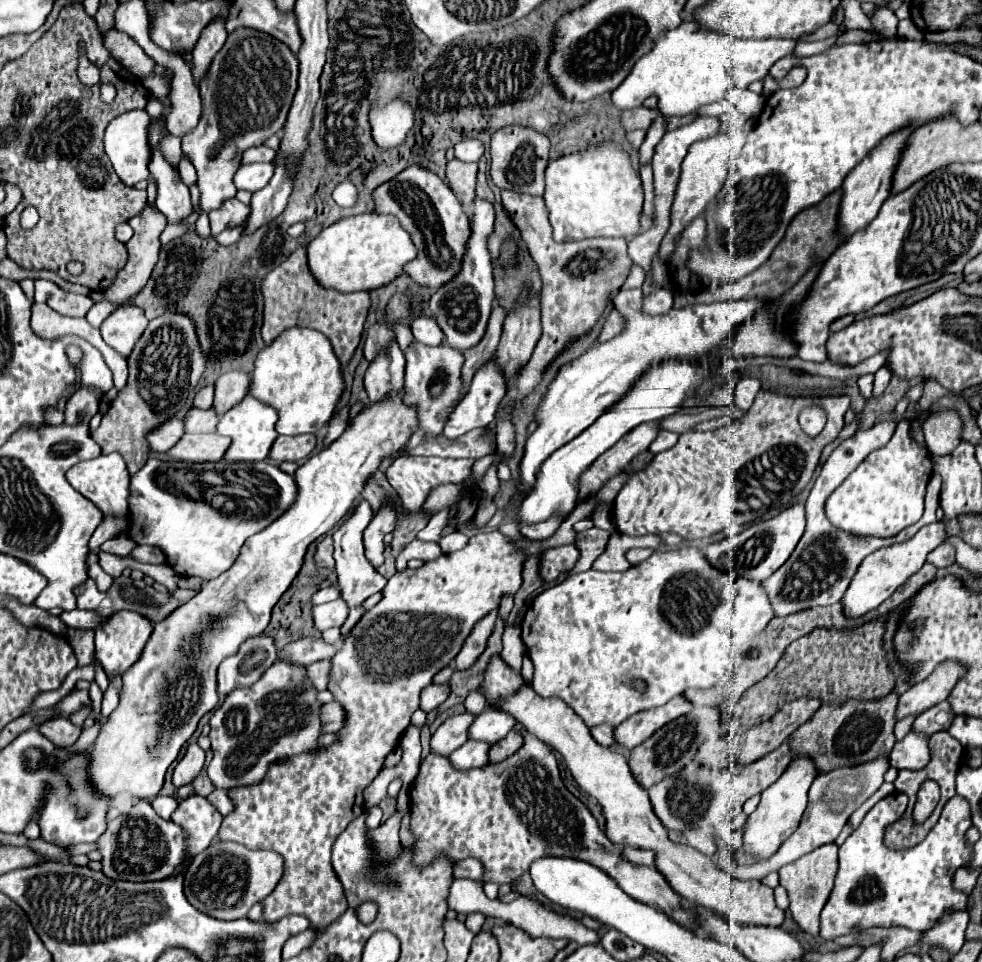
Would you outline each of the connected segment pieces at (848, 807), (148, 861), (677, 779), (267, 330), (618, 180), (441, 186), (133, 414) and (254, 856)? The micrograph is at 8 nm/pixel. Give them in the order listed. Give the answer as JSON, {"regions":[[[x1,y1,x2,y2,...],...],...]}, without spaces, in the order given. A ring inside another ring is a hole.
{"regions":[[[878,756,876,760,868,760,864,764,858,764,858,766,848,766,848,768,834,768,832,772,824,772,824,774,818,774,818,778,814,780,812,788,810,788,810,794,808,794,808,808,800,820,800,826,798,830,778,848,778,852,774,856,770,856,766,862,759,862,753,865,742,866,738,864,734,859,719,861,718,858,713,855,712,860,717,866,727,873,732,878,740,880,762,880,768,872,774,872,782,866,786,866,788,862,794,862,798,860,800,856,824,846,824,844,830,844,838,838,838,834,842,832,844,824,848,822,848,818,852,816,854,810,858,810,878,788,880,784,884,782,884,774,888,772,890,768,890,758,888,756]],[[140,800,130,814,122,814,108,822,108,830,98,840,104,874,112,880,156,882,174,876,184,864,184,828,162,820,148,800]],[[786,742,752,764,746,766,732,764,718,772,700,766,696,762,690,762,684,768,684,772,676,772,676,776,668,776,668,780,660,780,660,784,654,784,648,790,650,802,654,806,656,816,668,830,678,830,678,832,692,830,698,828,704,818,706,818,706,826,730,822,742,812,744,802,754,794,764,792,774,780,778,780,790,762,792,762,792,748]],[[306,246,296,248,278,268,274,268,262,282,264,294,264,324,262,324,262,338,266,344,272,344,280,332,300,326,312,328,326,334,334,346,334,352,342,366,348,364,356,346,360,344,360,336,364,330,364,322,370,310,370,292,336,292,334,288,320,286,310,268,306,258]],[[604,140,604,144,596,144,596,148,588,148,588,152,574,152,572,156,562,156,560,160,552,160,545,170,545,192,543,195,552,234,556,242,566,240,584,240,596,236,636,236,640,230,640,214,644,204,644,192,640,174,632,168,630,154,620,146,612,144,612,140]],[[410,166,394,180,378,186,374,190,374,200,374,212,394,214,410,232,418,248,418,256,410,264,406,264,406,274,416,284,436,290,440,288,440,284,448,284,448,280,452,280,452,276,460,272,460,264,464,260,464,244,470,236,470,220,452,190,434,172,422,166]],[[168,310,164,316,152,320,128,356,128,370,130,378,126,388,120,390,108,414,102,418,100,428,92,432,92,438,100,444,102,454,122,454,130,476,134,476,150,456,146,434,164,424,164,420,176,416,176,412,186,406,190,392,196,388,206,370,206,356,200,348,196,326,192,324,190,316,186,316,186,312],[166,324,170,324,170,336,162,336,162,342,158,344,158,332,164,330],[150,348,154,348,154,352,150,352]],[[214,840,210,848,200,852,184,874,184,894,192,906,218,920,244,918,248,910,266,898,284,874,284,858,278,852,250,850,242,844]]]}

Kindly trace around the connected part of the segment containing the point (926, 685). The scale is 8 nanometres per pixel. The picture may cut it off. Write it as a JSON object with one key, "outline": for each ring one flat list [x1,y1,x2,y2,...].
{"outline":[[956,660,940,662,928,678,924,678,920,684,914,684,900,696,896,718,900,720,908,714,922,714,934,704,946,700,960,676,964,676,964,664,956,664]]}

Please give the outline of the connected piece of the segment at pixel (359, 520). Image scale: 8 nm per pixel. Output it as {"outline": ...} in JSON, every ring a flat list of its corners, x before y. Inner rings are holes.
{"outline":[[360,500,358,508,354,510,354,514,340,526,340,530,336,530,332,534,334,538,334,560,336,560,336,574,338,574,338,582,340,582,340,590,342,590,342,598,346,600,348,608,350,608,350,616,346,618,344,626,342,626,342,638,348,636,348,632,352,630,352,626,356,626,356,620,360,620,360,616,364,616,364,600,368,596,372,596,374,592,380,592,386,586,386,578,380,576,376,572,376,568,372,568,372,564,368,564,368,558,364,556,364,544,362,544,362,530,368,526,368,522,372,520,372,510,370,504,366,500]]}

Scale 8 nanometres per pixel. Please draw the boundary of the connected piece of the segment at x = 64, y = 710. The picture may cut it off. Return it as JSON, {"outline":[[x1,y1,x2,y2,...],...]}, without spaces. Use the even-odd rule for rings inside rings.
{"outline":[[72,690,68,696,64,696,60,702,58,702,58,708,60,708,60,716,68,718,72,712,76,712,80,706,88,704,90,706,90,696,88,696,88,690]]}

